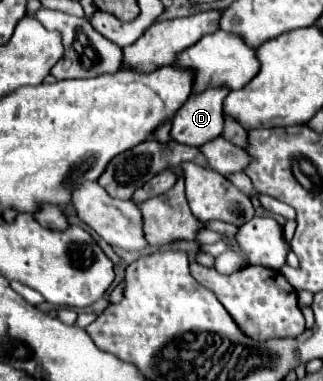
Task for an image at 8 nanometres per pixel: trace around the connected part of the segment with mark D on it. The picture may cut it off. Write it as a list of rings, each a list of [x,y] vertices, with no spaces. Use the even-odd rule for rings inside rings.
[[[218,86],[216,90],[204,90],[204,94],[190,96],[172,118],[170,136],[176,142],[196,148],[220,136],[224,128],[222,106],[228,92],[228,86]]]

